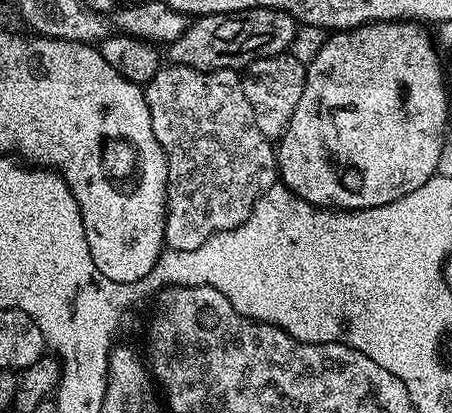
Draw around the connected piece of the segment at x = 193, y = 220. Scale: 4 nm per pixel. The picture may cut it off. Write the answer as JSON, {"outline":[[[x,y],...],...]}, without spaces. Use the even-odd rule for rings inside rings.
{"outline":[[[164,64],[144,86],[144,95],[150,108],[150,124],[154,128],[154,136],[166,156],[168,165],[168,214],[164,218],[165,247],[169,250],[193,250],[198,248],[198,244],[206,244],[206,240],[210,240],[210,236],[214,236],[219,230],[233,230],[235,226],[241,226],[250,216],[256,201],[278,182],[276,146],[273,139],[262,136],[262,131],[258,128],[254,108],[250,108],[250,100],[246,100],[241,75],[234,70],[195,70],[189,66]]]}

